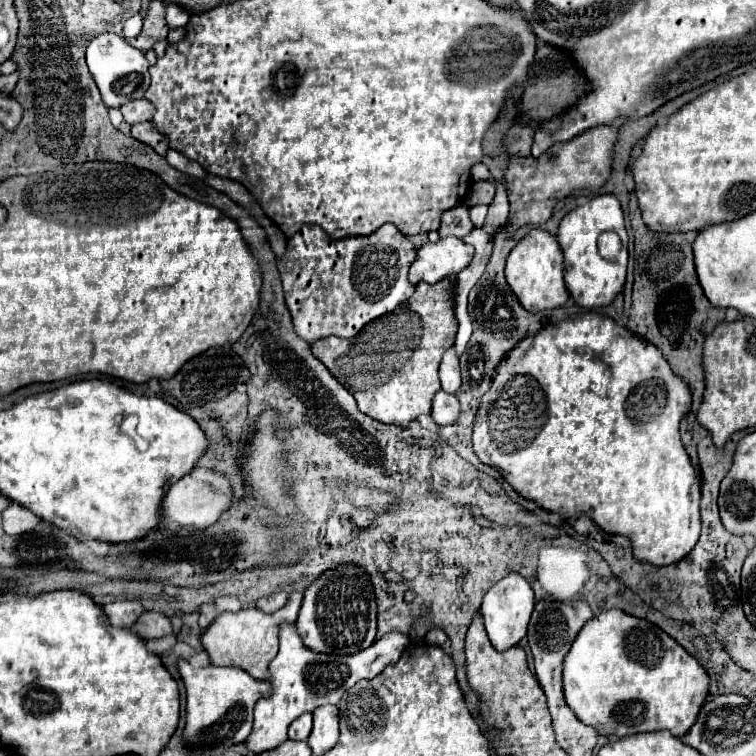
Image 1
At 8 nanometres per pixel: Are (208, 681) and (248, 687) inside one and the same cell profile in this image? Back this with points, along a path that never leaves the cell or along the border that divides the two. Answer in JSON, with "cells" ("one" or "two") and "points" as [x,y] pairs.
{"cells":"one","points":[[228,684]]}

